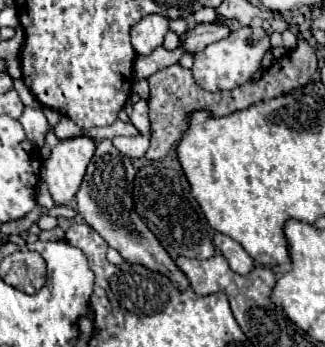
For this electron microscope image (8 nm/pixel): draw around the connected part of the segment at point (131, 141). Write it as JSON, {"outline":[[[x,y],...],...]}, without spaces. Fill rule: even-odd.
{"outline":[[[114,137],[112,145],[126,157],[132,159],[142,159],[146,149],[148,149],[150,137]]]}

